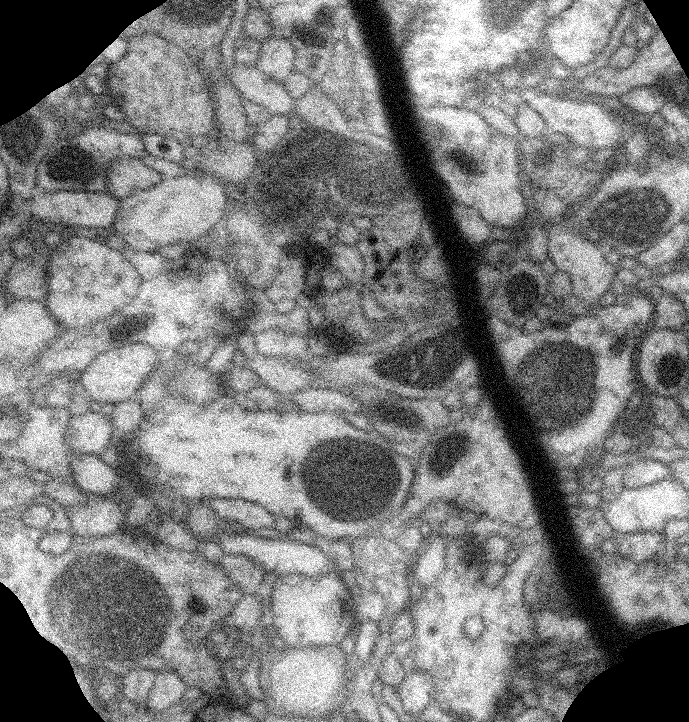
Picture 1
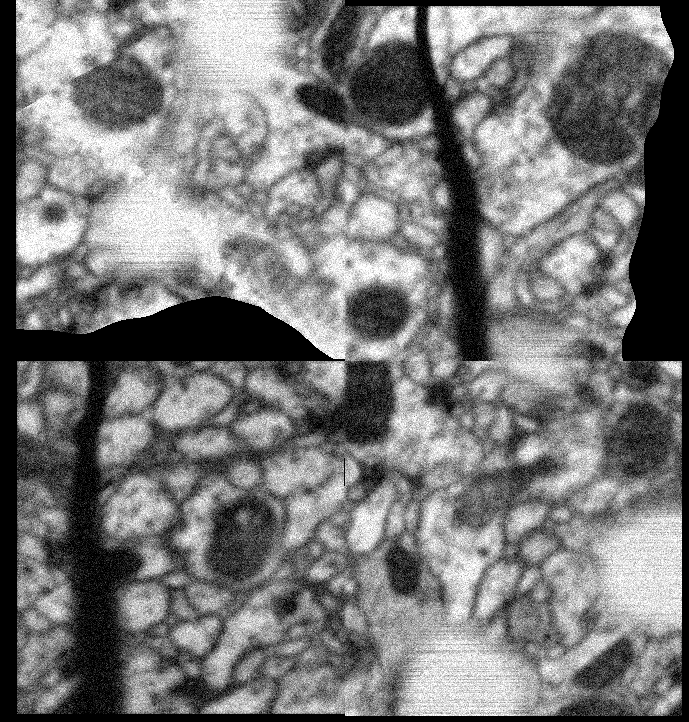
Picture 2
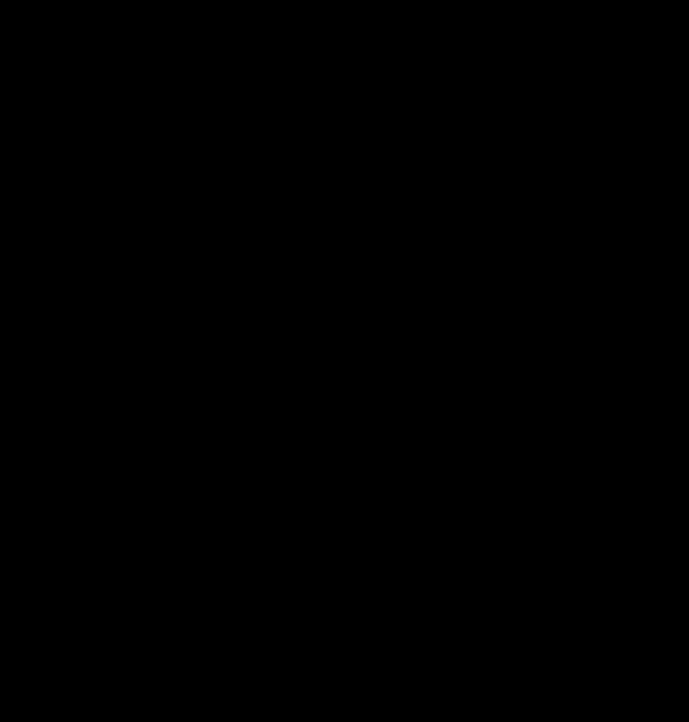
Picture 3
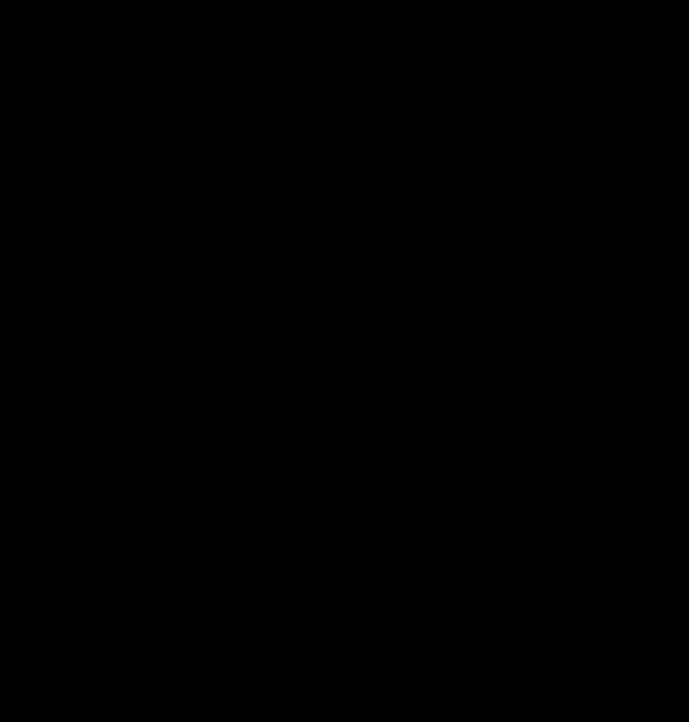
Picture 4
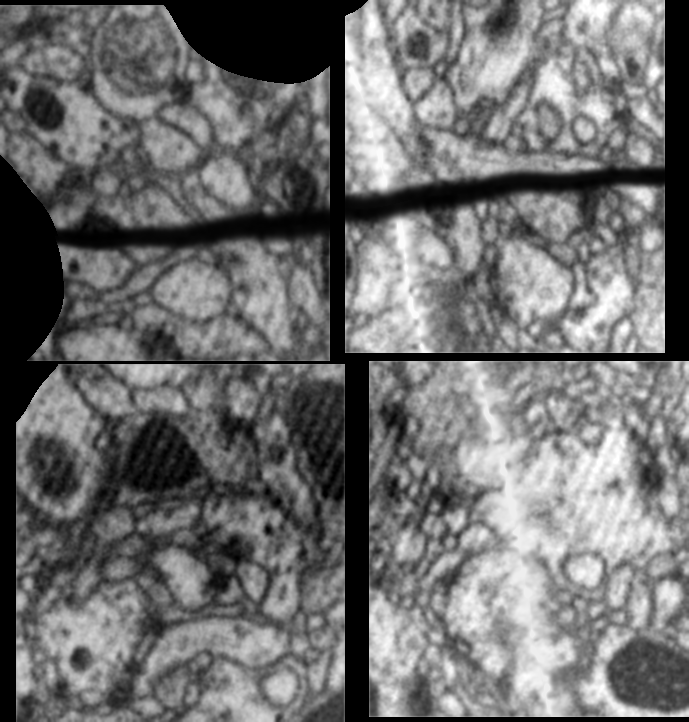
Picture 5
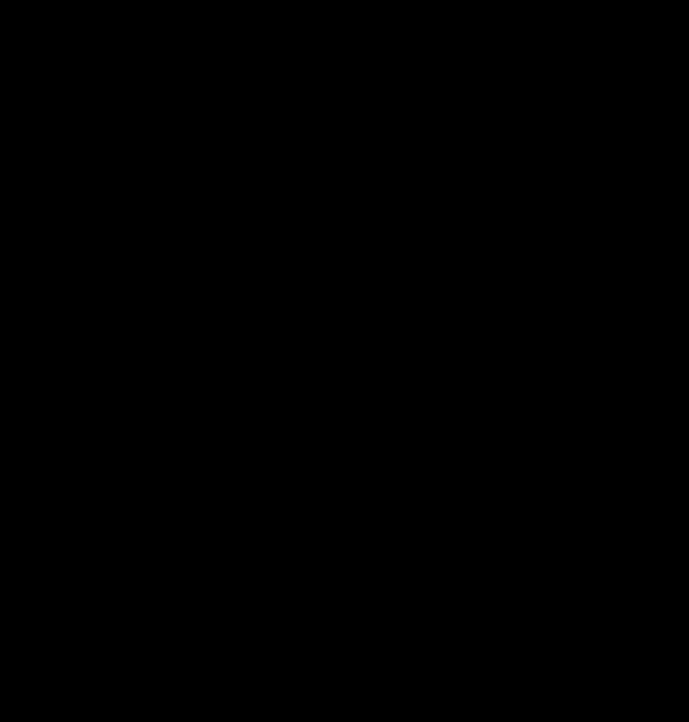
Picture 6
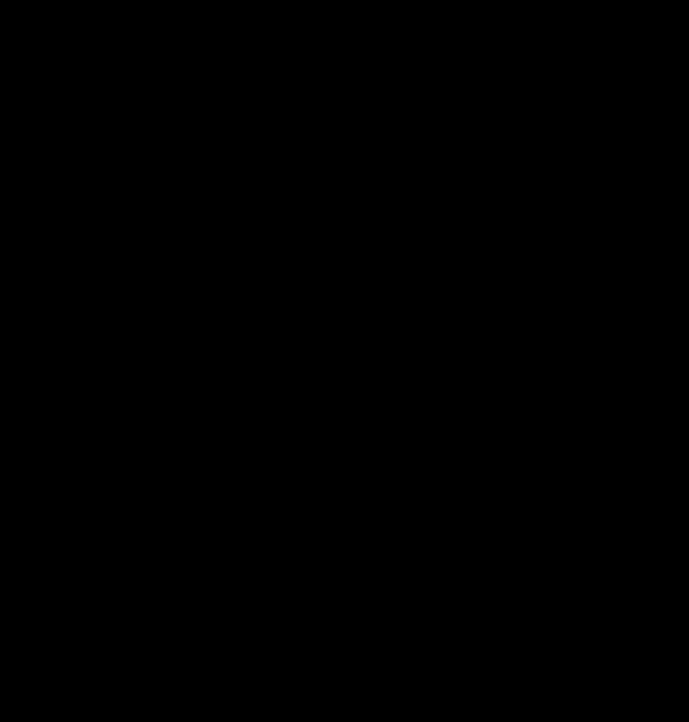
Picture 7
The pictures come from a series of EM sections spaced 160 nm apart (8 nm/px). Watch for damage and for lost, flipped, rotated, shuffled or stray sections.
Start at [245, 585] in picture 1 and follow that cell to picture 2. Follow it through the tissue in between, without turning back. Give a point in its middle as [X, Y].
[467, 111]

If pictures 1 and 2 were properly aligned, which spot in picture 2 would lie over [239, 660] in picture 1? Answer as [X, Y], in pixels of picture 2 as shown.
[510, 204]

